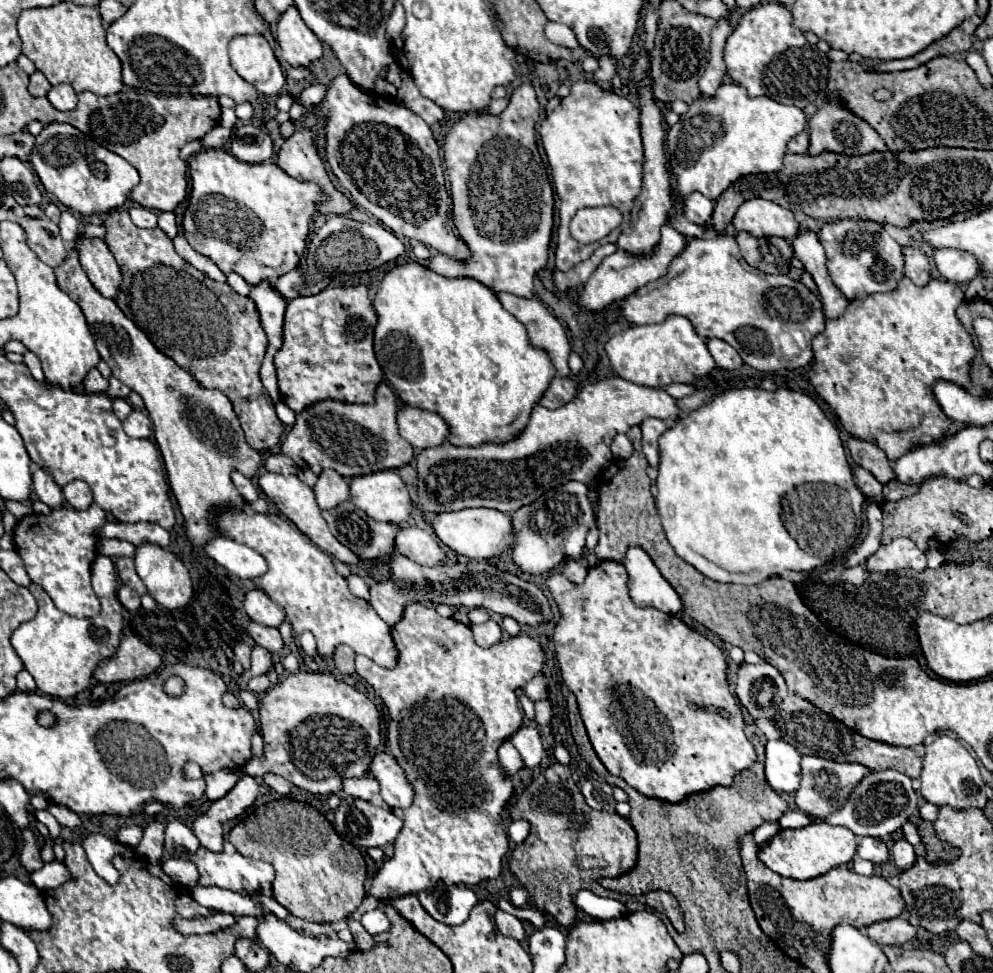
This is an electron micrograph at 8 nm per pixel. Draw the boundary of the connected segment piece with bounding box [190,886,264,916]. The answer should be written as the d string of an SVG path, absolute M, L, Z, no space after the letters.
M196 886L190 890L190 894L198 904L206 908L216 908L222 912L250 914L250 916L260 916L264 912L264 908L260 904L254 904L250 898L218 886Z

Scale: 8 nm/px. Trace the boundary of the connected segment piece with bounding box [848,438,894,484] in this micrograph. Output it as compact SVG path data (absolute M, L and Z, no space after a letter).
M850 438L850 440L848 440L848 450L850 450L852 460L854 460L858 466L870 470L870 472L876 476L878 482L888 484L890 480L894 480L892 466L890 466L886 454L884 454L876 444Z

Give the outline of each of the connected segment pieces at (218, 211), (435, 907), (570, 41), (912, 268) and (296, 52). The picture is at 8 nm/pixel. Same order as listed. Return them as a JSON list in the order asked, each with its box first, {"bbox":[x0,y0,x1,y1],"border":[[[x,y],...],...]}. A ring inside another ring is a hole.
[{"bbox":[182,148,326,286],"border":[[[214,148],[194,154],[188,164],[192,194],[182,232],[198,254],[208,256],[224,274],[240,274],[252,286],[260,280],[272,282],[298,266],[306,250],[308,222],[326,198],[318,184],[296,180],[274,162],[246,164]],[[258,222],[260,234],[248,238],[254,228],[258,232]]]},{"bbox":[418,884,478,926],"border":[[[438,884],[432,890],[420,892],[418,900],[422,904],[422,908],[438,922],[448,924],[448,926],[460,926],[470,910],[476,906],[478,898],[470,888],[462,888],[462,886],[446,886],[446,884]]]},{"bbox":[544,22,580,49],"border":[[[546,22],[544,26],[544,32],[546,37],[559,46],[574,49],[580,46],[579,42],[576,40],[574,33],[568,26],[564,24],[556,24],[556,22]]]},{"bbox":[904,246,932,286],"border":[[[912,246],[904,248],[904,276],[910,278],[916,286],[924,286],[932,276],[932,266],[928,256]]]},{"bbox":[276,6,322,68],"border":[[[290,6],[278,20],[276,40],[282,48],[284,60],[298,68],[308,66],[322,56],[322,42],[318,36],[304,24],[300,12]]]}]

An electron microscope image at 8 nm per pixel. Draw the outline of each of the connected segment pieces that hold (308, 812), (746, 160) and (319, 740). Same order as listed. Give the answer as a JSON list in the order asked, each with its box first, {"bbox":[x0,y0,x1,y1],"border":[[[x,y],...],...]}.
[{"bbox":[228,798,366,922],"border":[[[282,798],[264,804],[256,812],[252,812],[246,822],[236,824],[228,840],[234,844],[234,848],[242,856],[258,858],[274,866],[276,878],[272,882],[274,900],[282,904],[286,910],[290,910],[294,916],[306,920],[306,922],[338,922],[348,918],[364,898],[364,880],[366,880],[366,864],[358,848],[354,848],[350,842],[342,840],[332,824],[312,806],[304,802],[296,802],[292,798]]]},{"bbox":[666,84,806,200],"border":[[[722,84],[712,98],[700,96],[666,134],[678,200],[686,200],[696,190],[716,200],[740,176],[778,172],[786,142],[804,128],[806,116],[800,108],[778,104],[768,96],[750,98],[738,84]]]},{"bbox":[242,672,380,794],"border":[[[298,672],[280,680],[260,700],[260,730],[264,738],[264,758],[252,758],[242,770],[244,774],[258,778],[264,772],[284,776],[294,786],[310,794],[334,794],[342,790],[346,778],[366,776],[368,766],[380,744],[380,714],[366,694],[336,680],[332,674]]]}]

